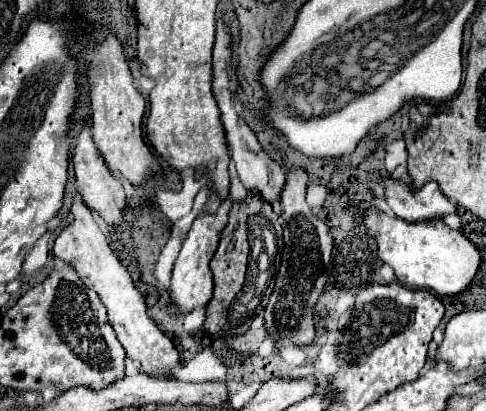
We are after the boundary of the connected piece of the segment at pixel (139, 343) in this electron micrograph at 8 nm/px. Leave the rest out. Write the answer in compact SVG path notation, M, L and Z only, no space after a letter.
M79 195L75 197L71 211L73 211L71 223L55 239L55 247L53 247L55 257L73 265L77 269L77 273L81 275L81 281L99 295L101 303L107 307L109 323L115 329L117 339L121 341L123 349L127 351L127 357L141 361L141 373L169 377L171 367L179 363L177 349L173 347L171 339L165 337L161 333L161 329L153 323L153 319L147 315L147 305L145 305L143 295L135 289L129 271L115 257L113 249L109 245L109 239L97 225L91 211L83 205Z

